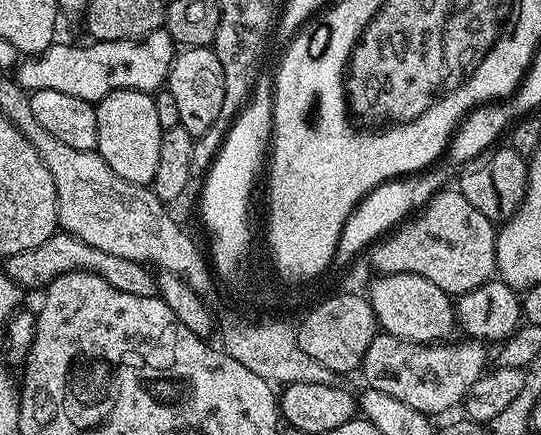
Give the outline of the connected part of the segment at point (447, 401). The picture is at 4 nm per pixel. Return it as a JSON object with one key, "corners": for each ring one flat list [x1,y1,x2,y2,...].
{"corners":[[379,332,372,343,368,343,360,376,369,388,384,391,384,395,392,395,392,399,400,399,400,403,408,403,408,407,416,411,427,415,446,413,465,402,487,368,487,346,477,339,461,340,453,343,415,343]]}

